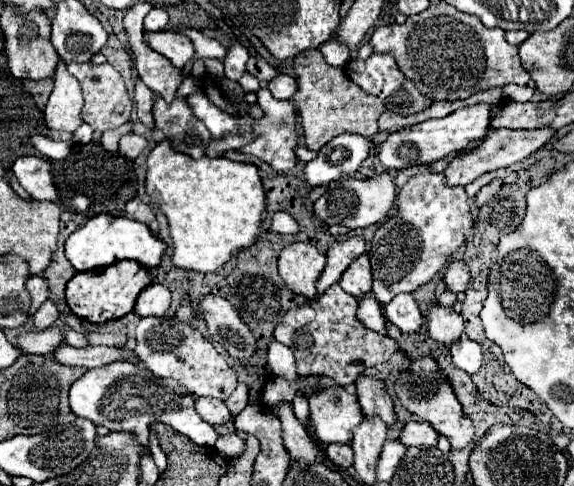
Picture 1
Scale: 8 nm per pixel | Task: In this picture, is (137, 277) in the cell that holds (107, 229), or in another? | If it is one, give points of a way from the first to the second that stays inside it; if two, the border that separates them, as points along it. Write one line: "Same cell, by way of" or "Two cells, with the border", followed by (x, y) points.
Two cells, with the border (78, 272), (90, 271), (97, 267), (108, 267), (124, 260), (137, 262), (148, 270)

